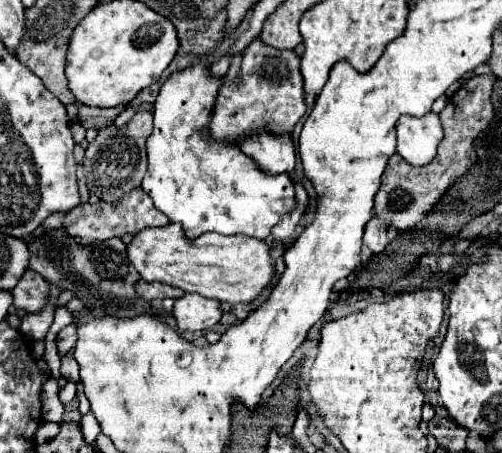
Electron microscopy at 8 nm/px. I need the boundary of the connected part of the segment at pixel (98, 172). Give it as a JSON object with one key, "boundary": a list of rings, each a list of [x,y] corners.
{"boundary":[[[138,110],[124,126],[106,126],[98,130],[98,136],[88,144],[84,154],[86,184],[92,194],[108,204],[118,204],[130,190],[142,184],[148,168],[146,158],[146,138],[152,134],[152,114],[148,110]]]}

